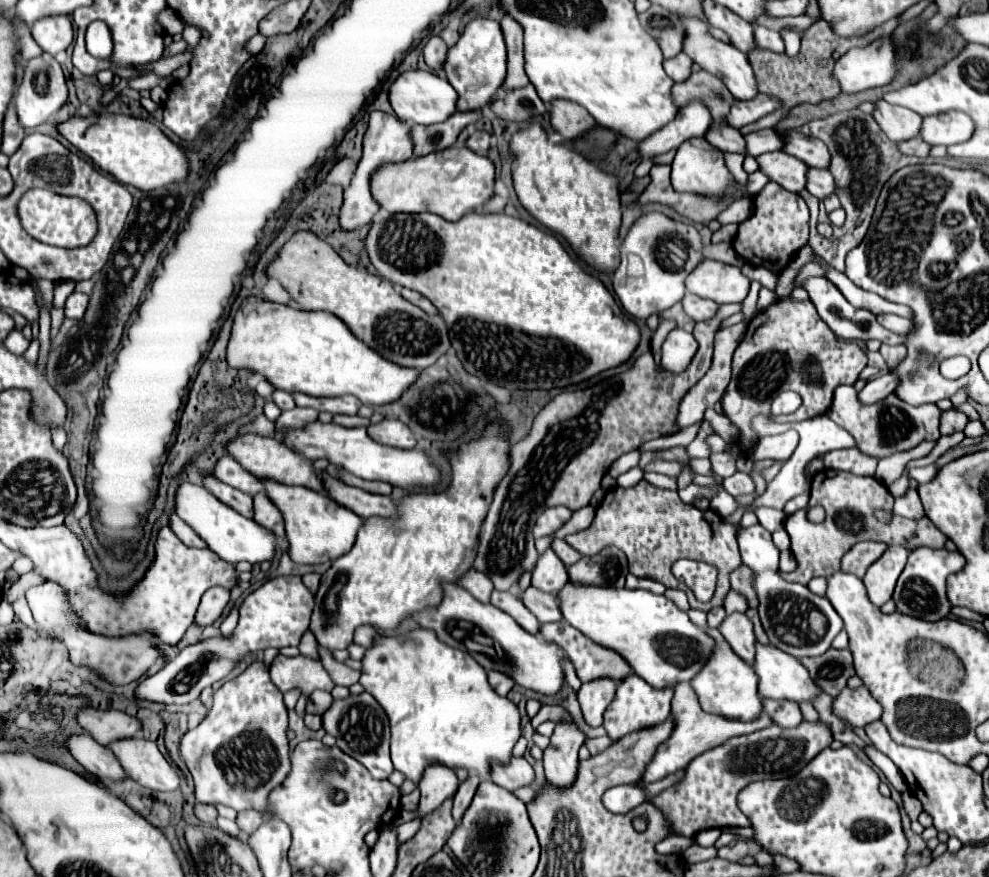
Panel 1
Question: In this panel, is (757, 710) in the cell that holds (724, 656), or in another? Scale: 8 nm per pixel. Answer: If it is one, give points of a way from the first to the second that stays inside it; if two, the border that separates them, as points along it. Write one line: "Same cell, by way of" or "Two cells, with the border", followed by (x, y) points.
Same cell, by way of (742, 677)

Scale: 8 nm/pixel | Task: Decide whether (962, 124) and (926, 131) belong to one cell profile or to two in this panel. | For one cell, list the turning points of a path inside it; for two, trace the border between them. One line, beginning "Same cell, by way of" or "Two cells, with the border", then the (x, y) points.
Same cell, by way of (940, 138)

